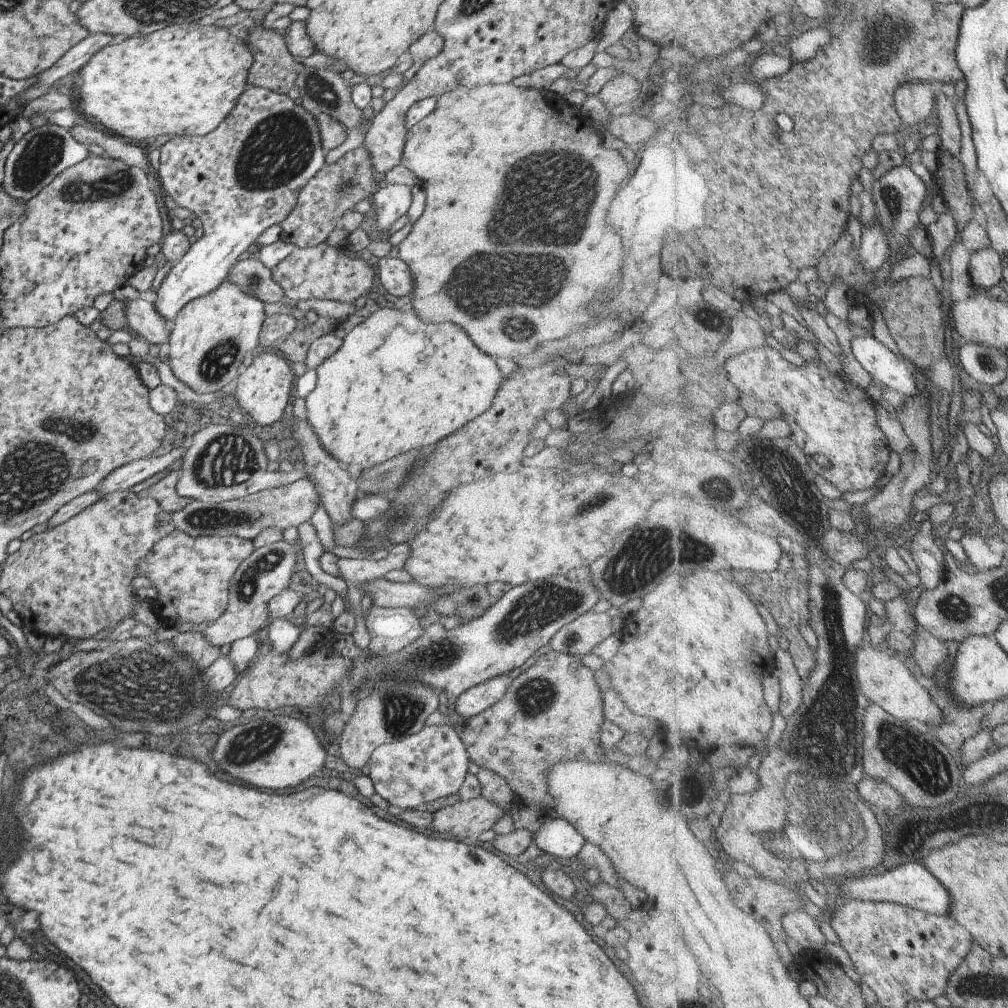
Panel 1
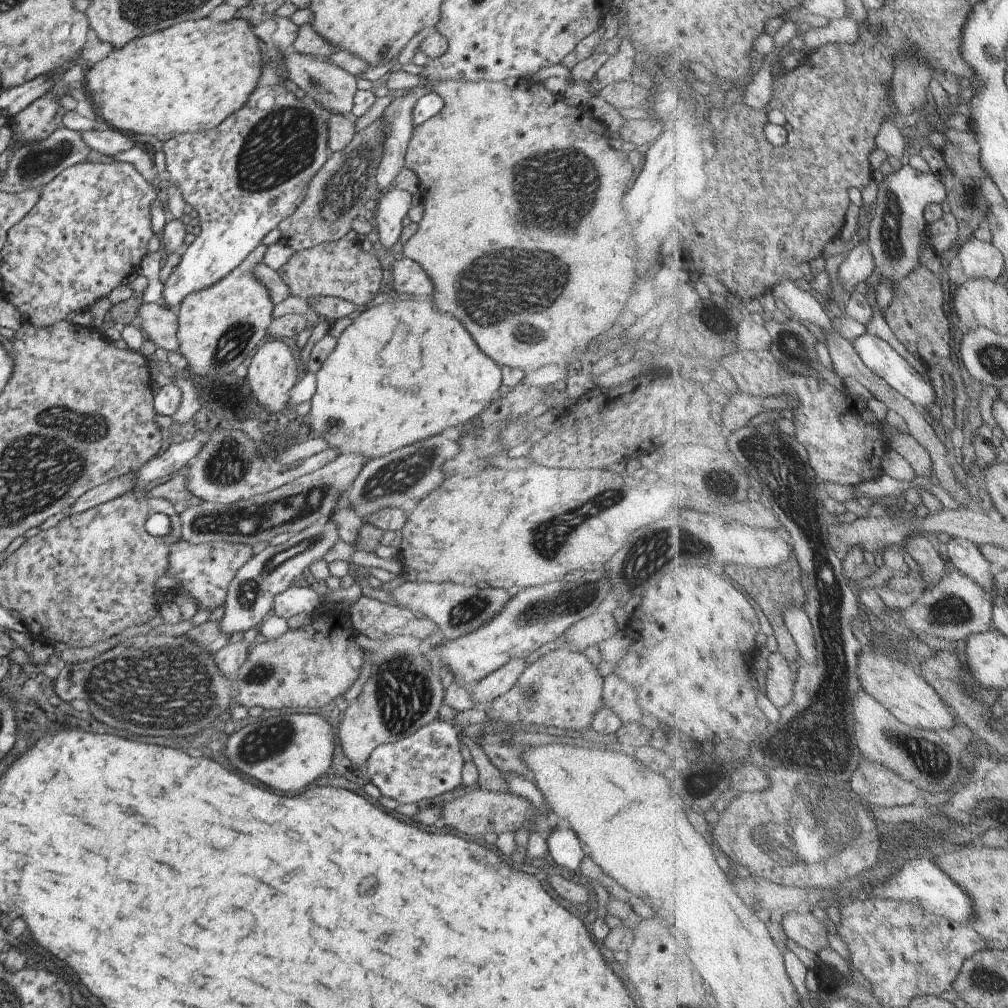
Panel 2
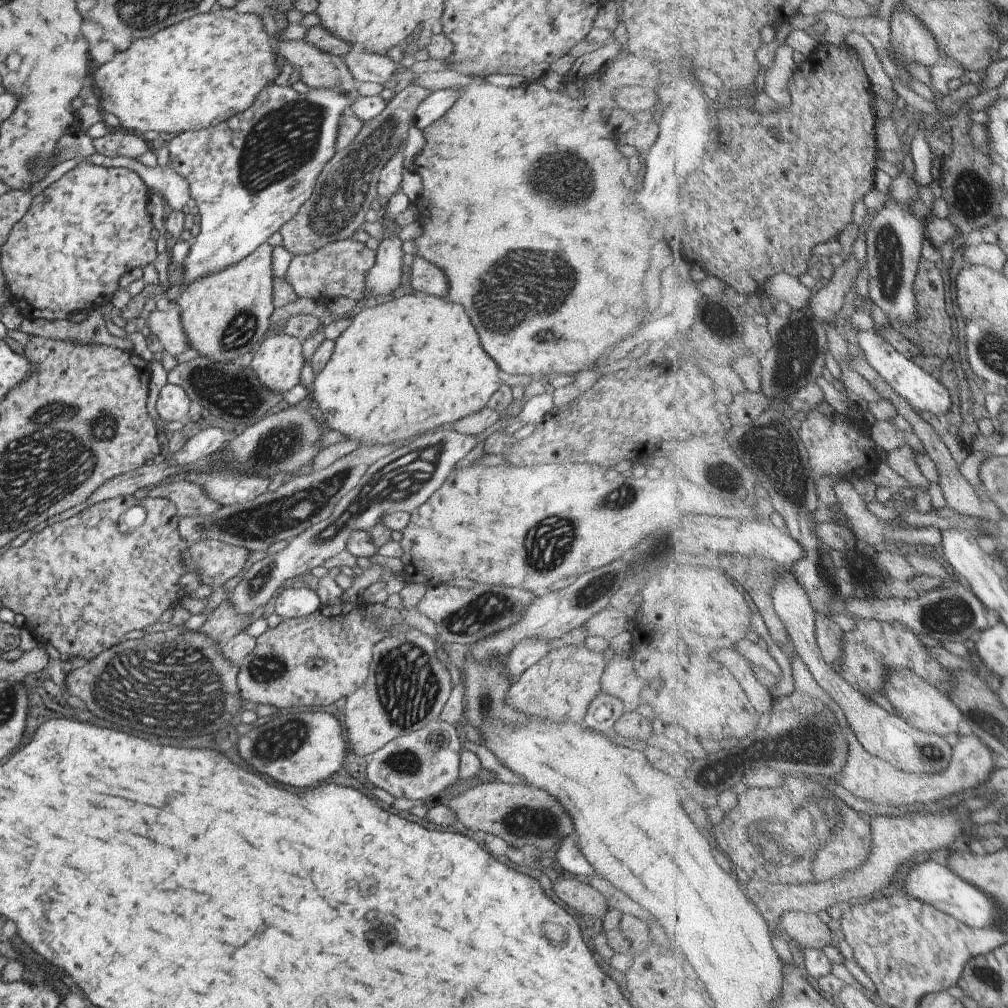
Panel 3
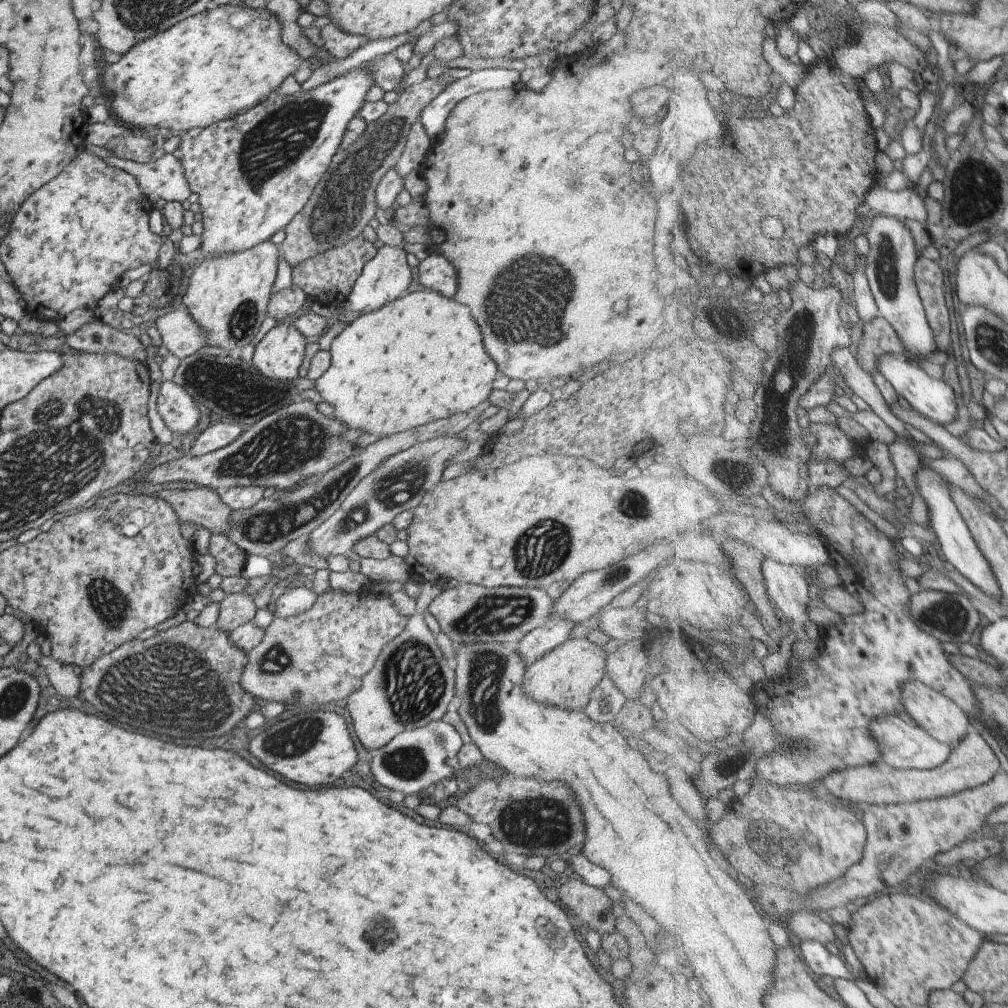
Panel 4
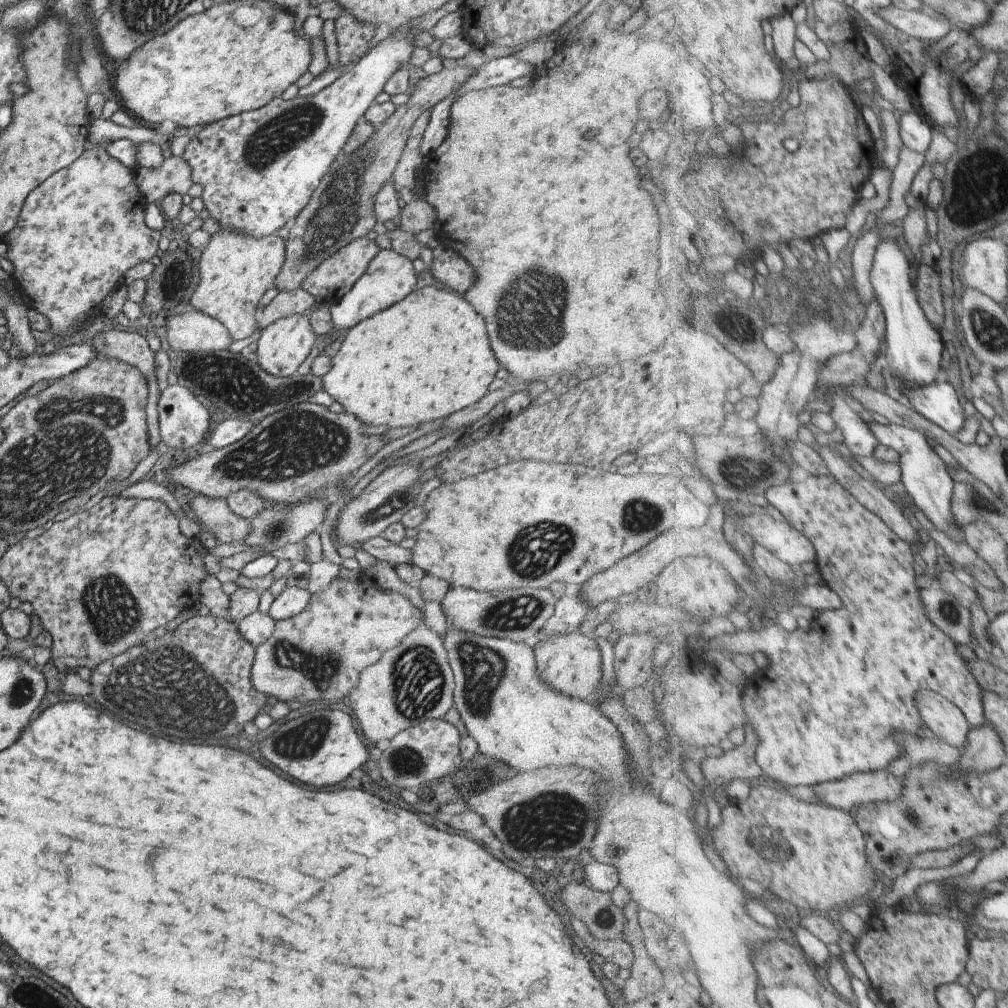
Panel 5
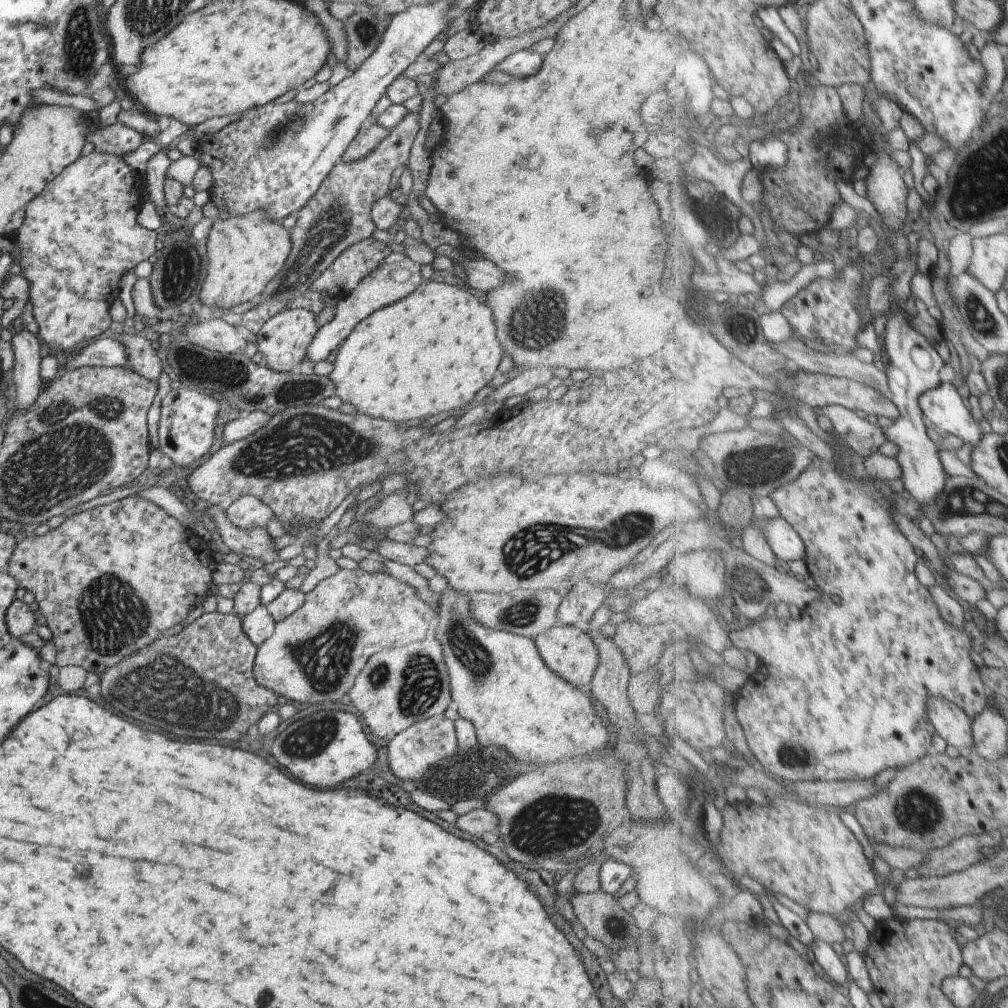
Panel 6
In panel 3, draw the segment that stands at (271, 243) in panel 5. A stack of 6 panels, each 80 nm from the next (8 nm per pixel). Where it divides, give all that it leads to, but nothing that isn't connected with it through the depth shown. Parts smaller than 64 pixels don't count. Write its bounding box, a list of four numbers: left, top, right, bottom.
[176,243,273,362]

